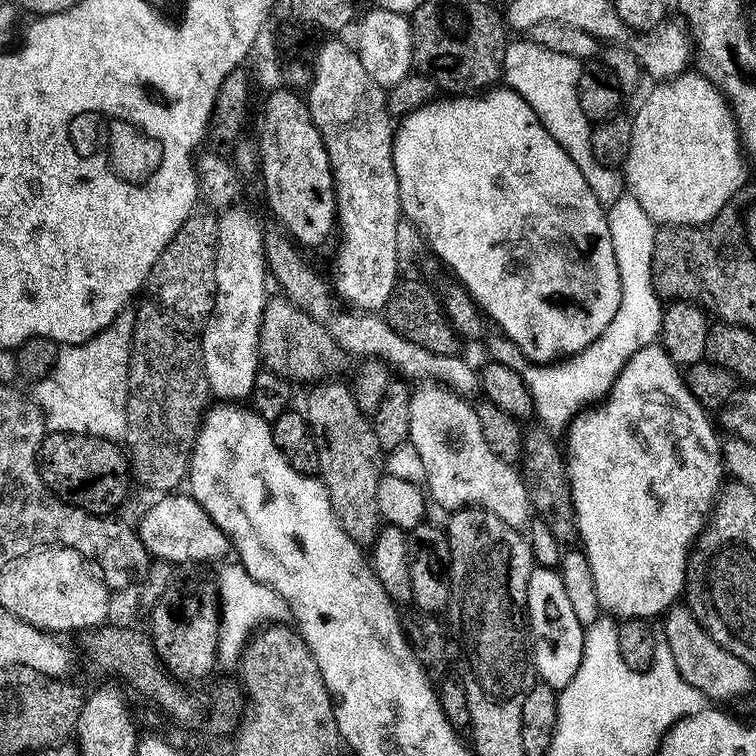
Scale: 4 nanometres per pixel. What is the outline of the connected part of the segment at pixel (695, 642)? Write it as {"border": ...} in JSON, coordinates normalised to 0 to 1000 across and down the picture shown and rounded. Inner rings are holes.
{"border":[[[889,802],[884,806],[878,820],[877,851],[886,854],[886,865],[907,902],[922,910],[926,917],[942,929],[968,926],[972,921],[984,921],[995,910],[997,886],[981,870],[966,865],[939,839],[930,825],[915,816],[915,806],[909,802]],[[901,803],[901,804],[899,804]],[[880,819],[880,820],[878,820]]]}

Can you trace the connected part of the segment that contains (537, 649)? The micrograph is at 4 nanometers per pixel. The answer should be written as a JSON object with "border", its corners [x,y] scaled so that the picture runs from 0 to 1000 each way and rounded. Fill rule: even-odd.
{"border":[[[710,750],[698,766],[696,790],[698,788],[698,810],[704,813],[704,831],[701,825],[701,873],[714,888],[714,894],[731,913],[747,910],[759,897],[767,880],[770,860],[772,858],[772,831],[762,821],[762,810],[757,806],[757,794],[741,769],[739,755],[729,750]],[[735,804],[735,825],[731,831],[720,827],[720,819]]]}

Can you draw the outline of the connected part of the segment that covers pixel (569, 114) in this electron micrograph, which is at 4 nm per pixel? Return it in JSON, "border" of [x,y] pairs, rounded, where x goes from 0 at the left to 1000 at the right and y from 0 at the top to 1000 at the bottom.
{"border":[[[679,52],[669,66],[664,106],[671,115],[680,118],[690,130],[696,130],[701,146],[712,151],[717,167],[722,167],[733,188],[738,188],[738,193],[743,193],[743,198],[754,204],[759,220],[770,225],[775,246],[780,246],[780,251],[794,263],[800,276],[810,278],[810,274],[819,267],[827,245],[823,242],[821,229],[819,233],[815,229],[819,226],[811,218],[798,217],[794,213],[790,197],[784,192],[784,165],[766,139],[765,108],[769,94],[770,85],[766,78],[725,66],[714,56],[708,58],[704,53]]]}

